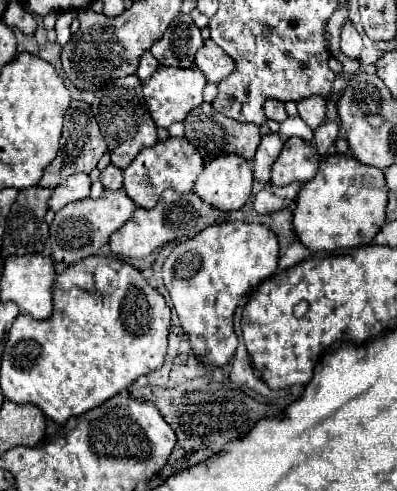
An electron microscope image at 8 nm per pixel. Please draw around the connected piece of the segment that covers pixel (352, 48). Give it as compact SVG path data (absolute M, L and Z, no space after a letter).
M344 26L342 30L342 42L340 42L340 50L348 56L348 58L358 58L360 50L362 50L362 40L360 34L356 32L354 26Z

